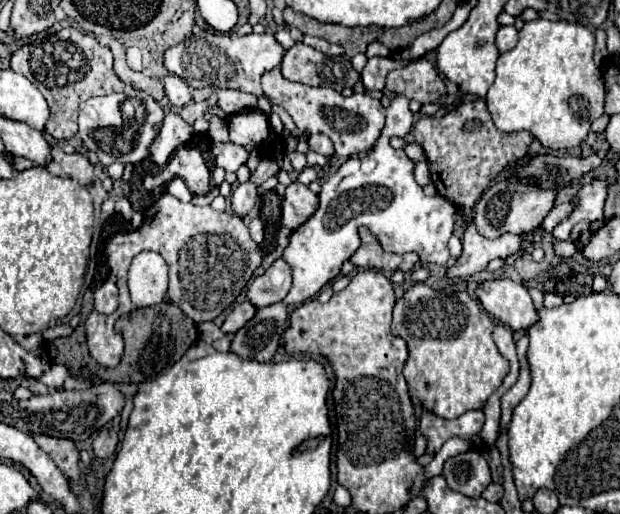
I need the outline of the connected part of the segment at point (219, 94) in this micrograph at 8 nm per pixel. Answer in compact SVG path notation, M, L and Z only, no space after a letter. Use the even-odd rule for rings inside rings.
M214 90L214 96L218 98L218 106L226 116L232 116L236 112L242 112L246 108L256 108L256 96L246 94L240 90Z

